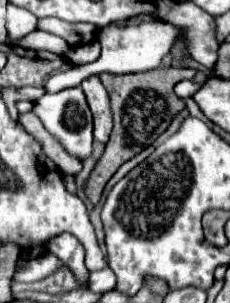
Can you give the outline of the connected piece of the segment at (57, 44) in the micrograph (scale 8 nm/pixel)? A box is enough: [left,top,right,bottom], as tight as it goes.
[24,30,70,56]

